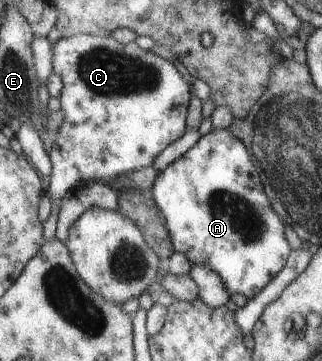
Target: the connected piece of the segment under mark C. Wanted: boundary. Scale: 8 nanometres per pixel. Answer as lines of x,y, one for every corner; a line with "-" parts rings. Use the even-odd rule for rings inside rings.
77,34
60,38
51,50
51,72
60,77
62,88
60,109
64,112
62,124
54,135
49,161
51,162
49,187
46,194
51,202
46,227
42,235
46,241
55,238
60,199
64,193
80,183
107,182
119,174
126,174
141,167
150,166
154,159
172,142
178,140
186,131
186,107
190,102
190,87
174,69
171,61
152,55
134,42
122,44
111,36
102,38

